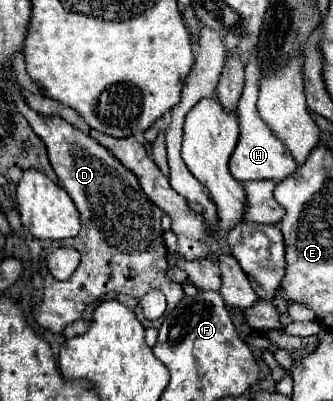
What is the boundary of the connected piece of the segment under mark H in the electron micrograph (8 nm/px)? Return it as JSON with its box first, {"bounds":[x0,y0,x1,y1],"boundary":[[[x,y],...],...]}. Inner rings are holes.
{"bounds":[229,51,297,181],"boundary":[[[257,51],[249,55],[249,61],[245,65],[245,89],[241,93],[239,105],[237,105],[237,115],[241,123],[241,135],[239,143],[229,159],[229,171],[237,181],[253,181],[253,179],[273,179],[273,181],[283,181],[287,175],[291,175],[297,169],[297,163],[293,161],[289,149],[283,145],[283,141],[271,133],[269,125],[261,119],[257,111],[257,95],[259,95],[259,61],[257,61]]]}

